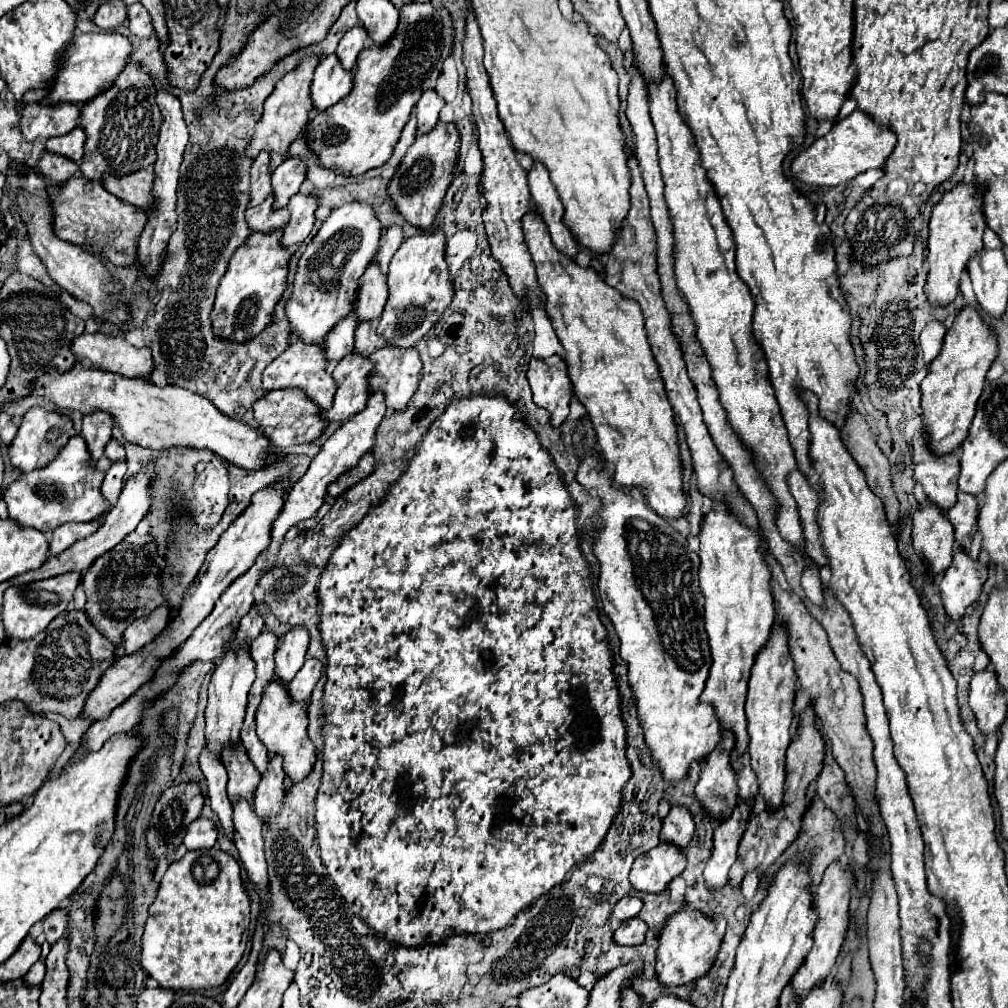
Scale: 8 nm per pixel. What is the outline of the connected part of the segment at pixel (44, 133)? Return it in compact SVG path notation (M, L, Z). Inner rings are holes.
M26 104L20 116L20 130L24 140L32 142L36 138L52 138L68 134L80 118L80 106L76 104Z

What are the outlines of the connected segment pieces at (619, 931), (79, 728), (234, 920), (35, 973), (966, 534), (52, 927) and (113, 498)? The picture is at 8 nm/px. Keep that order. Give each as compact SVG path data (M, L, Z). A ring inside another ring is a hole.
M630 918L614 930L612 938L620 946L636 946L636 944L644 944L646 930L648 930L646 922L642 922L640 918Z
M46 713L46 718L51 719L60 724L62 733L66 738L67 744L71 746L73 751L76 751L80 738L88 730L88 728L94 723L94 720L90 718L84 718L83 716L76 719L69 720L57 713Z
M204 816L196 818L188 830L186 830L186 836L184 836L184 846L190 850L186 852L180 860L172 862L166 870L166 874L162 876L162 882L160 882L160 888L158 888L158 894L154 898L154 902L150 904L148 908L148 920L146 920L146 928L144 928L144 934L142 934L142 968L146 968L146 972L162 986L162 988L172 988L172 990L200 990L200 988L214 988L214 986L220 986L226 982L226 978L232 974L232 970L236 968L236 964L240 962L244 950L246 950L246 942L248 942L248 926L250 926L250 900L244 892L244 886L242 886L242 878L240 878L240 864L226 852L222 852L220 848L212 848L216 844L216 838L218 838L218 830L216 830L216 824Z
M38 960L38 962L28 970L28 974L24 976L24 984L26 984L26 986L38 986L38 984L42 984L42 980L44 980L44 960Z
M958 492L958 502L954 510L950 510L948 520L954 526L954 538L958 546L968 548L972 536L976 534L976 518L978 518L978 500L970 498L970 494Z
M62 908L50 912L44 918L44 934L46 934L46 942L52 946L58 938L62 938L66 932L66 912Z
M116 462L112 464L112 468L106 472L104 476L104 484L102 484L102 494L106 496L106 500L110 502L110 508L118 502L120 490L122 490L122 480L126 474L126 462Z

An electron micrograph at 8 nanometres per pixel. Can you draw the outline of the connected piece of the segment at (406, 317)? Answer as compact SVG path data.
M420 232L402 242L388 270L388 302L378 322L378 334L394 348L414 348L428 330L438 322L440 314L452 300L452 282L444 260L446 240L438 232Z

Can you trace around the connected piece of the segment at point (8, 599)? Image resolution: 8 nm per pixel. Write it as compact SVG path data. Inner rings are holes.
M68 572L62 576L46 578L46 580L36 580L30 584L22 586L10 586L4 592L4 602L2 602L2 624L4 624L4 634L8 638L18 638L18 640L28 640L34 638L38 632L42 632L52 618L56 618L60 612L66 610L74 588L78 586L82 574L80 572Z

